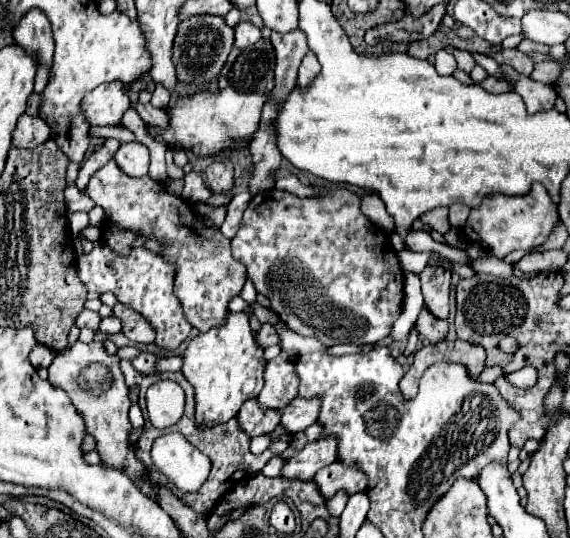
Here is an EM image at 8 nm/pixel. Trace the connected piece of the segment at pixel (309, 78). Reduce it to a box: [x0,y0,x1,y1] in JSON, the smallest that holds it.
[296,51,320,91]

